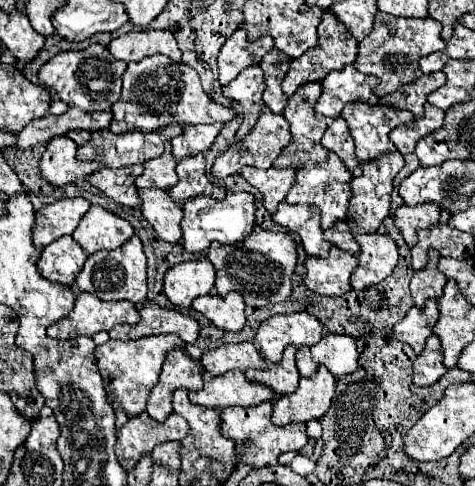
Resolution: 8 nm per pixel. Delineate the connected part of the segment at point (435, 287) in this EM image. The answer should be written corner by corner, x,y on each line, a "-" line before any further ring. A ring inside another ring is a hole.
431,249
427,267
415,271
411,279
411,297
417,307
423,307
427,299
439,299
443,293
447,277
437,269
437,263
439,263
439,251

